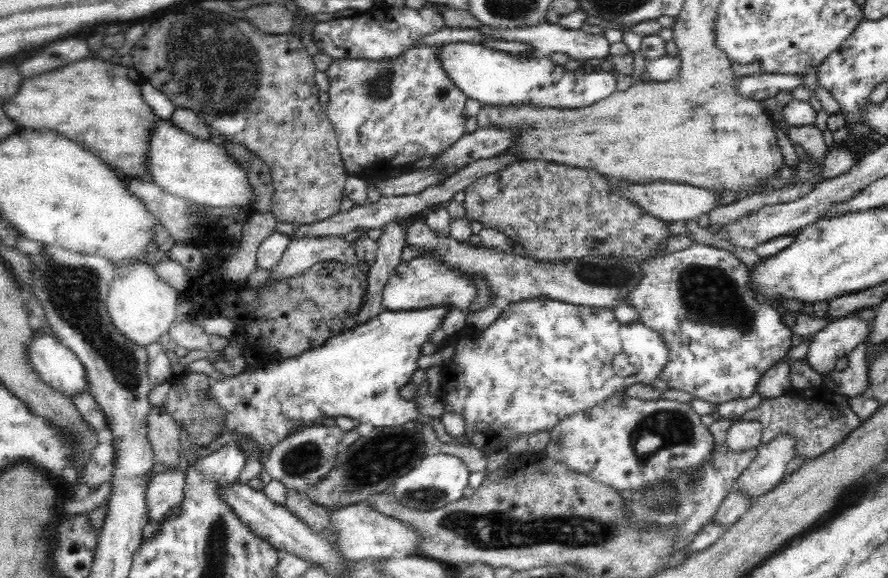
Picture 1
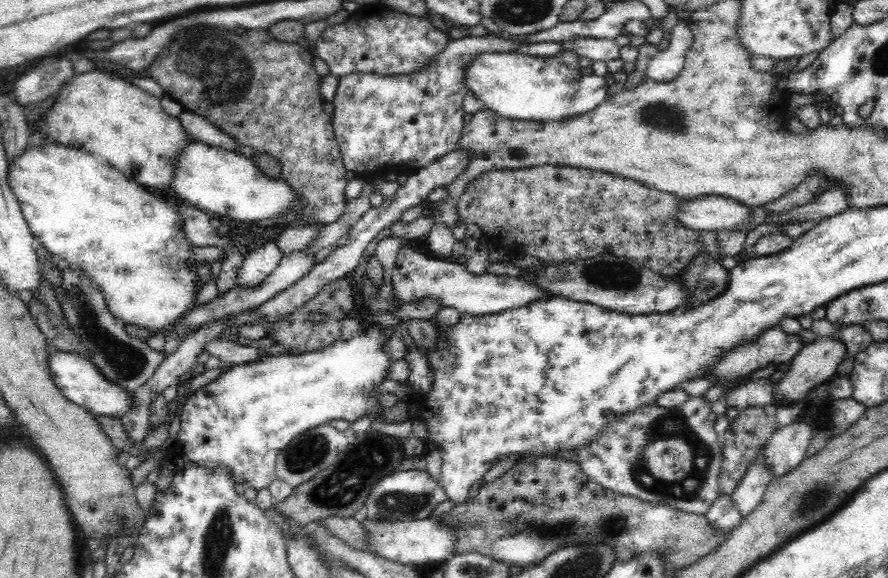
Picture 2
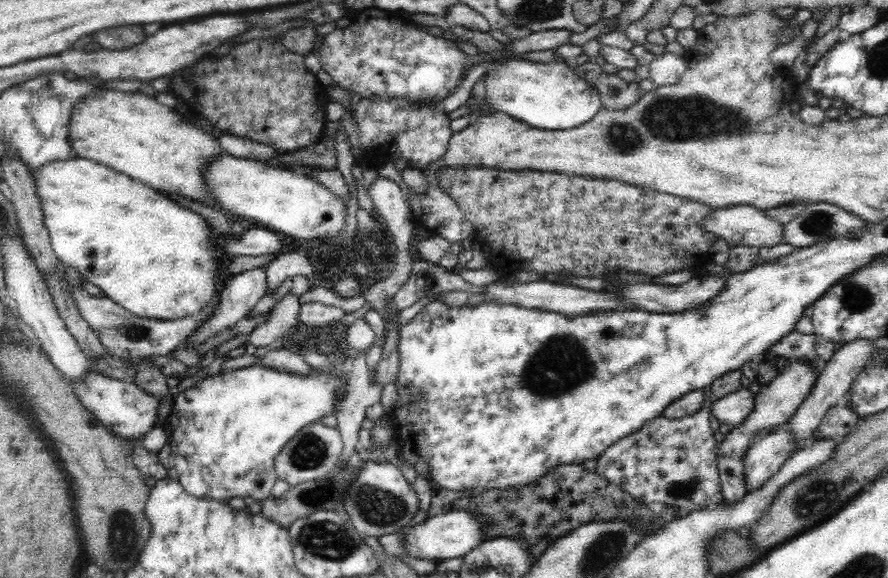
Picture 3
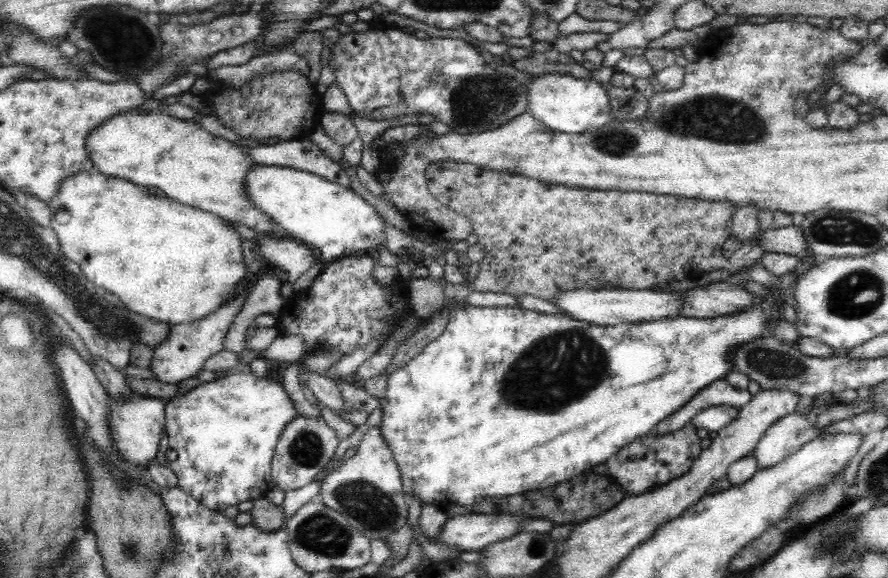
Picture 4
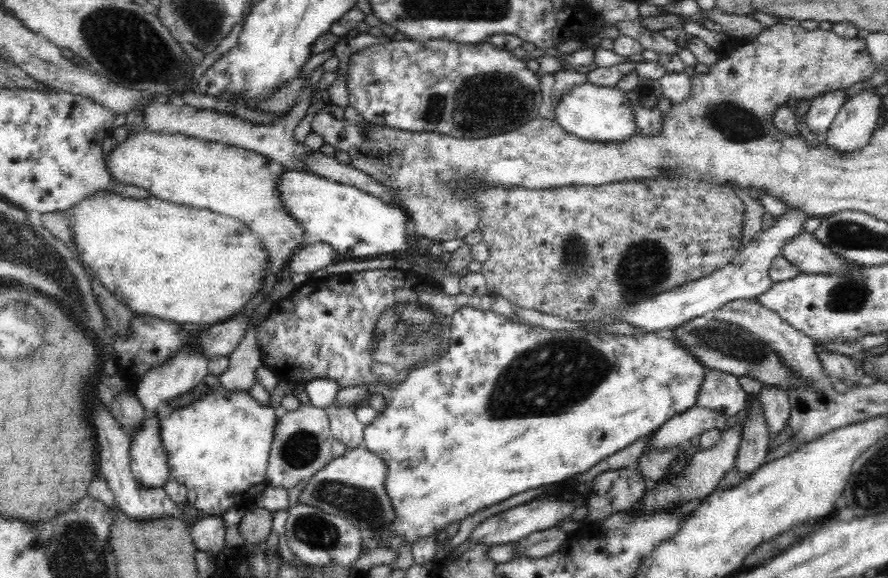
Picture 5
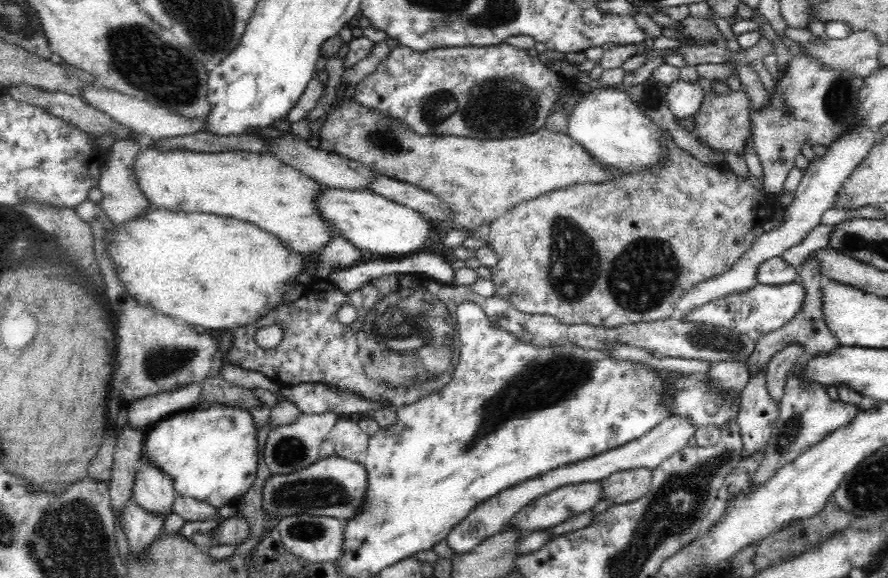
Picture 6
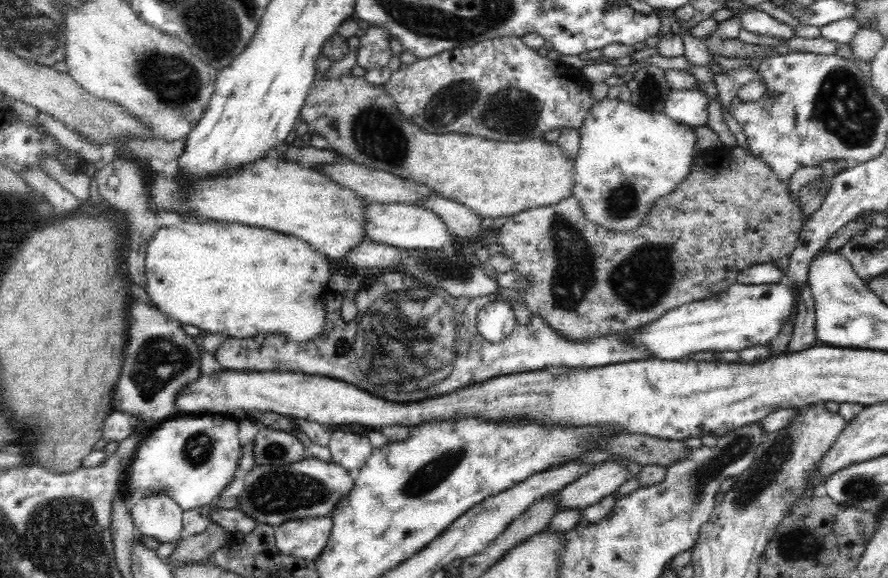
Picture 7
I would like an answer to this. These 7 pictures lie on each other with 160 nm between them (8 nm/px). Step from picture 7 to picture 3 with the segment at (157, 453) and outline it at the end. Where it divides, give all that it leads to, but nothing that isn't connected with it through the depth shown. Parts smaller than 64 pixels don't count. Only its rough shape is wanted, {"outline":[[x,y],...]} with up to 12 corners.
{"outline":[[254,365],[173,397],[159,455],[199,499],[270,497],[344,387]]}

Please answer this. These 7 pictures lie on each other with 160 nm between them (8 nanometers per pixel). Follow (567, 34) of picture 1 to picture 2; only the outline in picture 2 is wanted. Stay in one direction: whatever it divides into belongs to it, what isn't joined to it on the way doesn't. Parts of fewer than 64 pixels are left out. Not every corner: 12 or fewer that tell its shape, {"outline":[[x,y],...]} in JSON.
{"outline":[[607,38],[561,42],[582,62],[608,62],[620,58],[621,47]]}

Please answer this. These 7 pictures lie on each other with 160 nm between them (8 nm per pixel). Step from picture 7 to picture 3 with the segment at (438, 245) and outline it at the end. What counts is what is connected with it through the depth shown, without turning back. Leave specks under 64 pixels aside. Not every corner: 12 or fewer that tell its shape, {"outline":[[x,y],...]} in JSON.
{"outline":[[224,153],[216,209],[336,243],[346,201],[308,175]]}

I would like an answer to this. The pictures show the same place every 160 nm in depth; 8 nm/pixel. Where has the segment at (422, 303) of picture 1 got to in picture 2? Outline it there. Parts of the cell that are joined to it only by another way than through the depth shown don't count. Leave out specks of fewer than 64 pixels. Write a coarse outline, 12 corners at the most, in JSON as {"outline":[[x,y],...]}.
{"outline":[[406,245],[391,272],[404,305],[478,317],[556,297],[524,279],[475,275]]}

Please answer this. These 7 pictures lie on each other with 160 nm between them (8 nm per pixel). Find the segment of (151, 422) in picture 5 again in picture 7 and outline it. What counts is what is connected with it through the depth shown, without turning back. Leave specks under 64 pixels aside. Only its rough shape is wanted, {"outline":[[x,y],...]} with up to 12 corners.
{"outline":[[168,495],[144,497],[130,513],[140,536],[183,538],[183,510]]}

